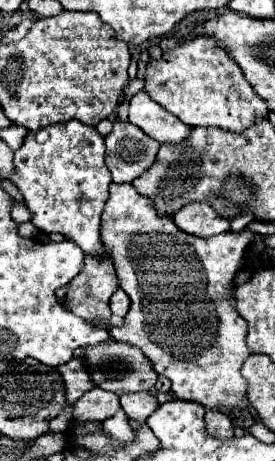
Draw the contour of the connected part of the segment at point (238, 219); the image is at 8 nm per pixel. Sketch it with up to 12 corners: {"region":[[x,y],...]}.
{"region":[[238,212],[230,220],[230,230],[240,232],[254,220],[250,212]]}

